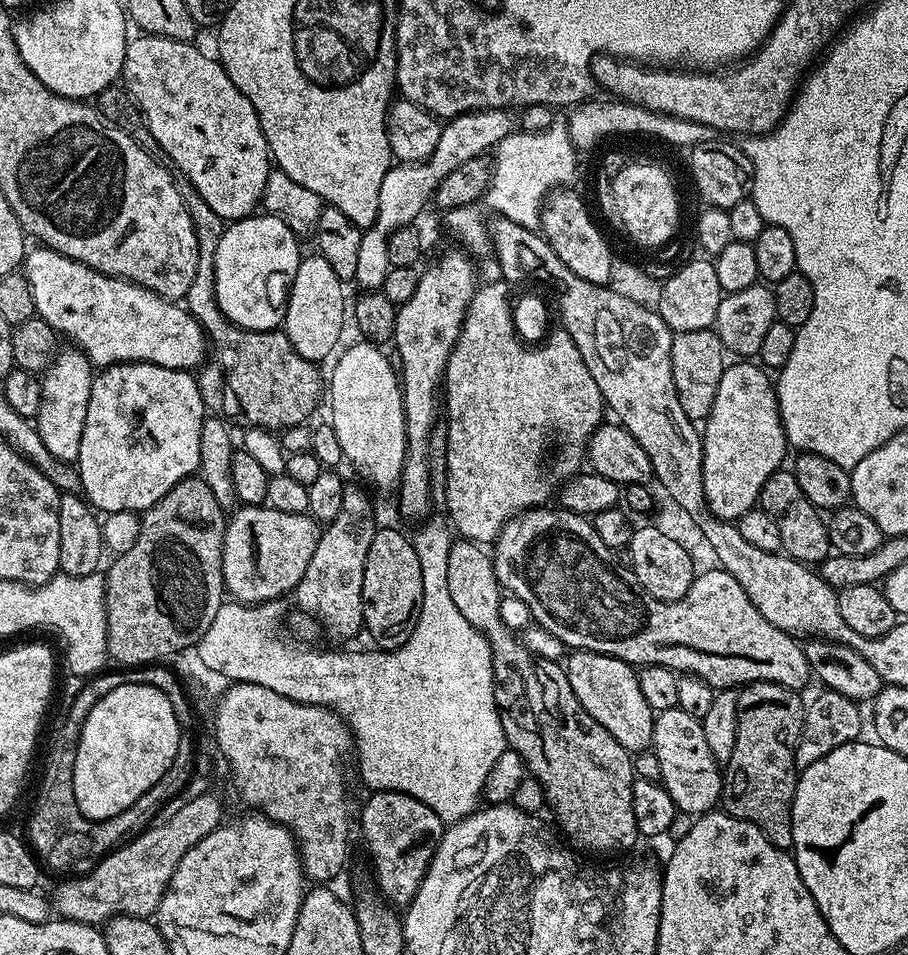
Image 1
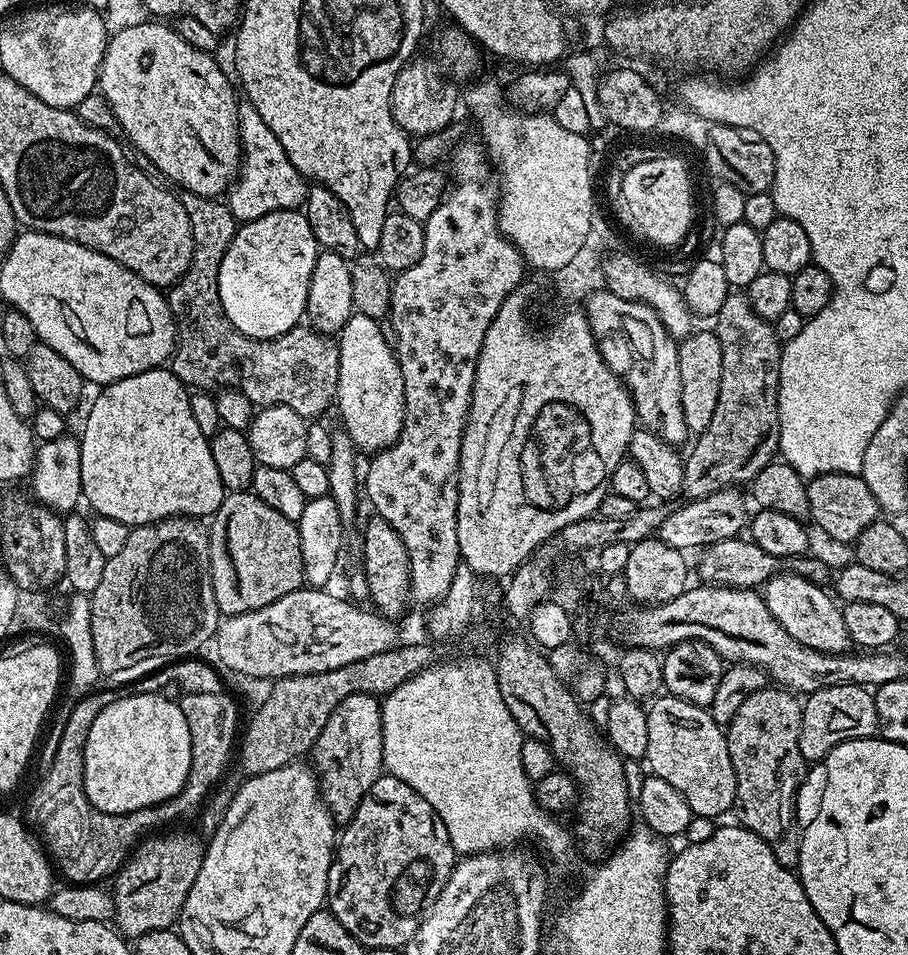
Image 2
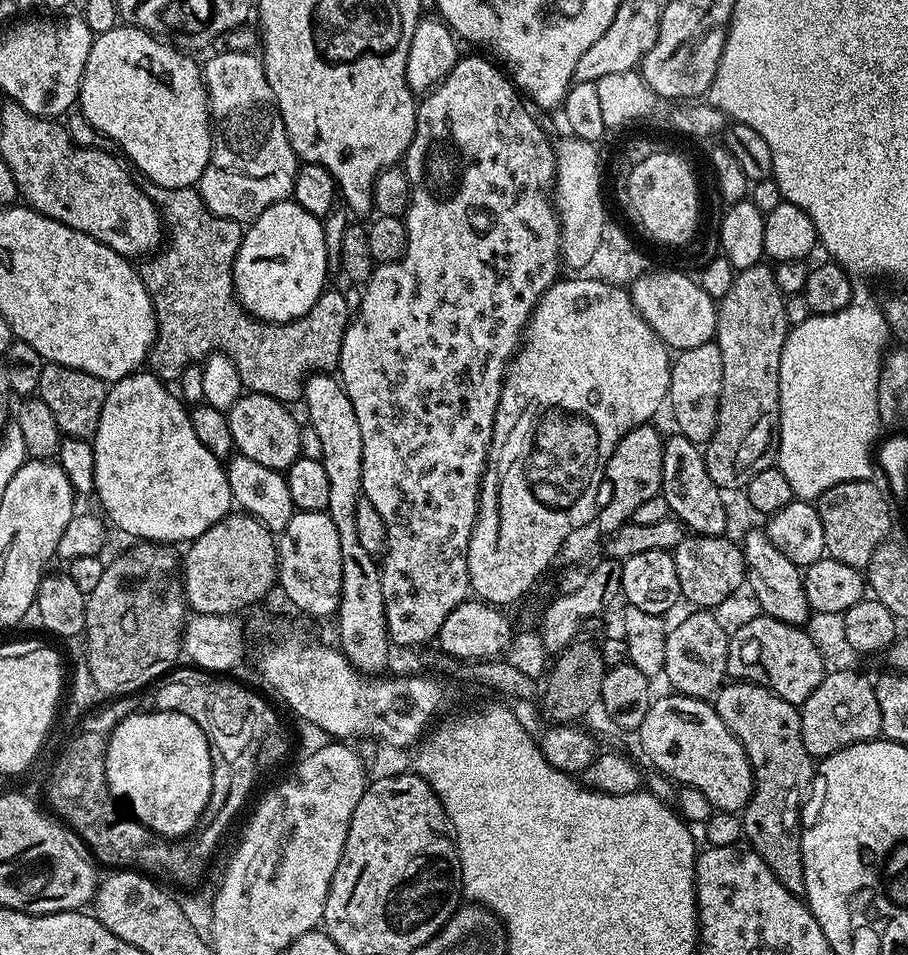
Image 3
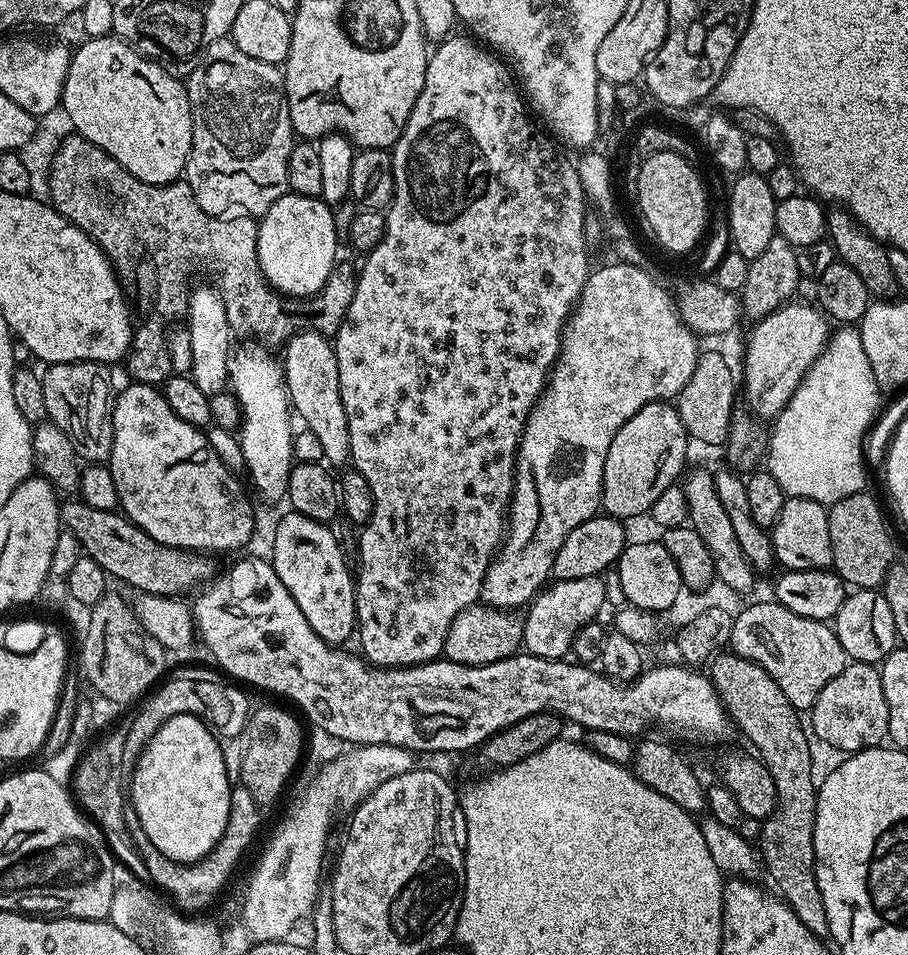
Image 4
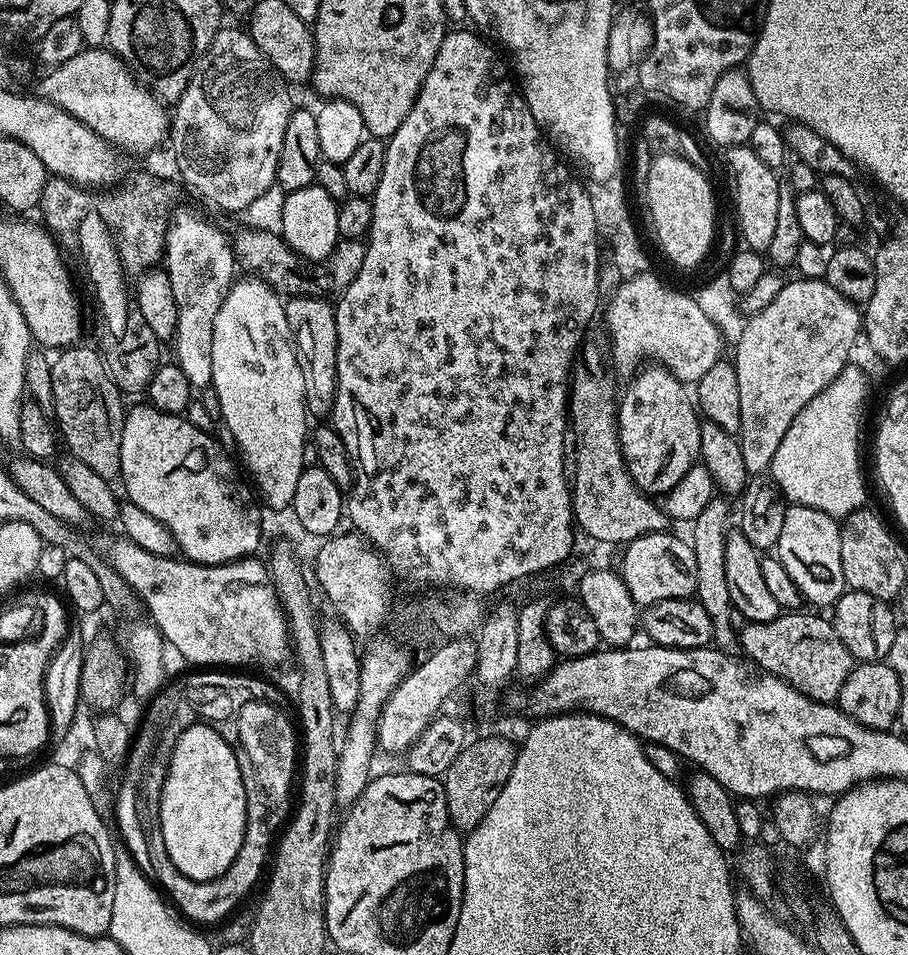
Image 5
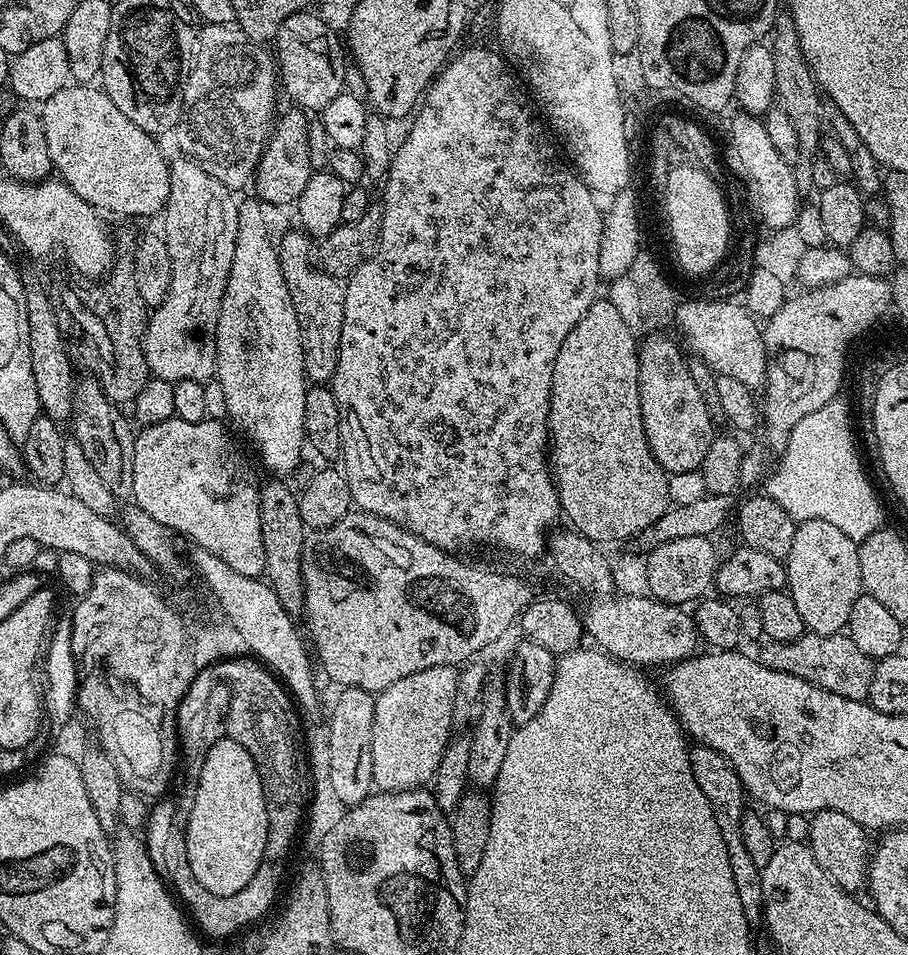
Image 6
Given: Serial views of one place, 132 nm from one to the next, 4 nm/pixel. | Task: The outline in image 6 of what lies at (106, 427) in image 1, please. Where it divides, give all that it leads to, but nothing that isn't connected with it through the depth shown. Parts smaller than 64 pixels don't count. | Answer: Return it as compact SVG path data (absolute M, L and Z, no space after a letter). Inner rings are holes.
M173 418L161 424L147 425L147 427L141 431L144 433L142 433L133 444L132 441L130 444L131 499L142 510L146 510L146 514L150 514L150 518L154 518L154 522L158 522L163 528L171 530L173 533L175 533L174 531L181 532L179 535L183 537L183 539L190 540L193 544L210 550L210 554L218 554L218 558L222 558L222 562L226 562L226 566L234 566L234 570L238 570L238 574L259 577L264 571L264 555L262 554L262 536L260 523L258 522L258 492L254 484L252 488L251 482L244 477L244 468L240 465L239 458L236 457L236 448L232 445L232 440L228 437L228 432L223 428L224 426L221 421L209 420L207 418L202 422L182 422L181 420Z

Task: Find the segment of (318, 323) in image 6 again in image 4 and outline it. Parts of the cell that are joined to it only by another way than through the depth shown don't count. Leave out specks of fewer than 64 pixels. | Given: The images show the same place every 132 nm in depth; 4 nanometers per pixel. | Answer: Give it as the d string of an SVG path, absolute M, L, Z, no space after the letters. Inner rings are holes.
M300 330L283 345L284 386L295 415L304 419L303 427L314 432L322 442L322 454L333 469L349 463L350 426L346 406L342 406L342 390L338 382L338 358L333 341L315 330ZM345 463L345 464L344 464ZM332 464L333 465L332 465ZM344 464L344 465L343 465ZM336 467L336 468L335 468Z

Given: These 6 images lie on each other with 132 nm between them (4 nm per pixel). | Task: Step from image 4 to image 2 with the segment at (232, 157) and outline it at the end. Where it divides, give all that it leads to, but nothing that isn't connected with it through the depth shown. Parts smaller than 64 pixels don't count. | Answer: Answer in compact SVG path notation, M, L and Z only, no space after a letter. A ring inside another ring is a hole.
M247 102L238 110L240 123L240 175L236 177L226 193L226 203L237 221L257 220L271 212L281 212L287 208L296 210L308 197L309 181L296 169L294 162L286 158L282 142L274 138L274 130L262 122L262 114Z

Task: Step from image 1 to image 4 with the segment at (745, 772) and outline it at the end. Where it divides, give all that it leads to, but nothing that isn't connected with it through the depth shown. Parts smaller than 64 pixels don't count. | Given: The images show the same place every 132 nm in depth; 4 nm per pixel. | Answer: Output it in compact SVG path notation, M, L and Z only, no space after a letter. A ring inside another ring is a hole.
M731 650L721 651L712 656L710 660L710 679L716 688L720 701L727 710L733 725L740 727L740 732L753 744L755 755L770 770L774 778L776 790L776 809L769 814L768 819L759 825L760 840L758 851L766 876L776 883L775 891L782 897L784 903L798 914L798 922L806 926L815 936L821 938L828 936L828 923L826 922L826 905L822 903L822 890L818 890L816 877L816 855L814 854L814 822L816 821L816 793L818 791L817 777L812 777L812 748L808 745L809 733L800 725L797 709L790 706L782 686L762 670L754 662L742 658L737 652Z

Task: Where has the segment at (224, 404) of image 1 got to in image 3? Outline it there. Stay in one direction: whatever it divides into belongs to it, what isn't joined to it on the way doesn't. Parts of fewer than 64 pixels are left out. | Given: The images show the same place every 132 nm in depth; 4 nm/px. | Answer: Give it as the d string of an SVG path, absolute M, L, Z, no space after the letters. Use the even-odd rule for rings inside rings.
M149 183L146 191L148 197L158 205L170 237L167 241L168 249L166 244L163 250L145 259L141 263L145 264L138 268L156 308L156 340L148 352L147 371L159 380L176 382L191 364L203 362L213 352L221 351L232 359L234 366L238 366L238 374L247 391L266 394L275 400L293 402L292 400L299 401L303 397L304 383L309 376L328 374L339 369L340 343L350 323L350 311L343 291L324 291L305 316L285 324L268 324L265 320L248 315L236 297L236 287L232 281L232 267L244 237L241 221L216 216L205 206L204 199L195 187L163 188Z

